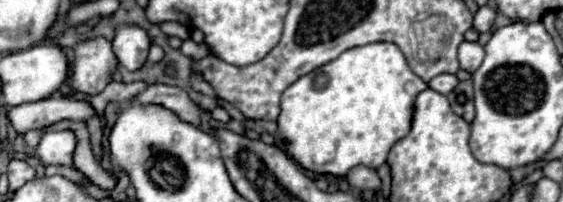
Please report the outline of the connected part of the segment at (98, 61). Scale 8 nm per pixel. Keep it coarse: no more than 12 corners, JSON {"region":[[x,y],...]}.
{"region":[[106,37],[74,47],[88,63],[88,95],[112,81],[118,59]]}

